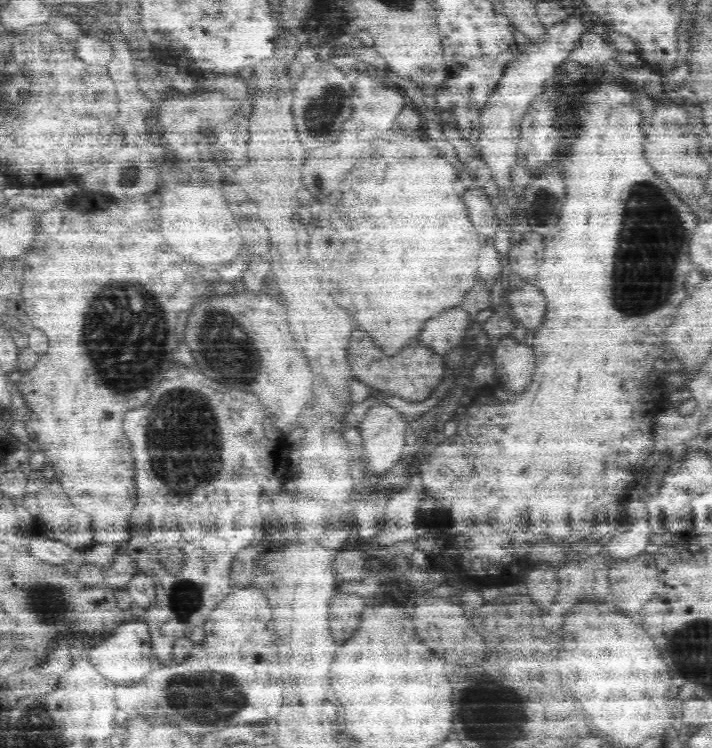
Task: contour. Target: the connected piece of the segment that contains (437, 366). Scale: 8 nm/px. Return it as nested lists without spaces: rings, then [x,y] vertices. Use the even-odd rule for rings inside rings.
[[[356,330],[352,334],[350,346],[348,346],[348,364],[354,370],[356,380],[360,380],[360,382],[364,382],[364,384],[368,384],[368,386],[372,386],[376,390],[394,394],[394,396],[410,402],[410,404],[426,400],[430,396],[430,392],[434,392],[434,388],[438,386],[438,382],[444,376],[442,356],[434,354],[430,348],[420,346],[420,344],[410,344],[406,352],[388,358],[388,356],[380,354],[380,350],[374,346],[372,338],[362,330]]]

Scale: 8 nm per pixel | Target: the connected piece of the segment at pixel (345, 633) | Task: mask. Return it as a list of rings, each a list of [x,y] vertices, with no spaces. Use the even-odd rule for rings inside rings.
[[[340,594],[332,600],[332,628],[336,640],[352,638],[363,622],[362,612],[369,610],[368,598],[360,594]]]

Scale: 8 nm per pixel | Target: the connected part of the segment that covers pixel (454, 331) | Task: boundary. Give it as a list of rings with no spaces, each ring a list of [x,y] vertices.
[[[460,308],[446,310],[428,322],[424,332],[420,332],[418,340],[422,344],[430,346],[438,354],[452,352],[452,350],[460,348],[458,344],[462,342],[464,332],[470,326],[472,326],[470,316],[464,310],[460,310]]]

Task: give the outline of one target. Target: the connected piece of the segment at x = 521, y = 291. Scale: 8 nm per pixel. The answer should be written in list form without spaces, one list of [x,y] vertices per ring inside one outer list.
[[[530,284],[518,286],[510,294],[508,302],[512,306],[512,312],[516,314],[514,322],[519,322],[518,326],[527,330],[526,336],[528,336],[528,332],[536,332],[544,324],[546,300],[534,286],[530,286]]]

